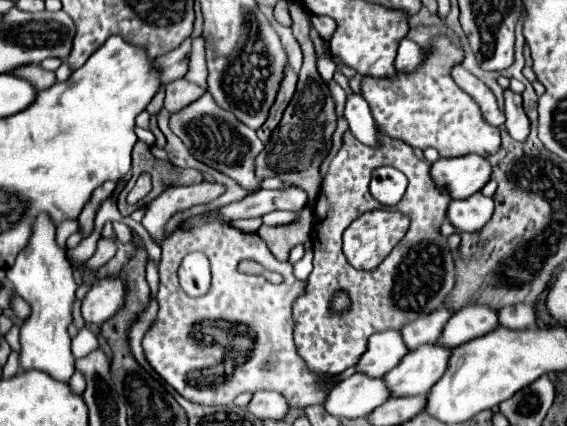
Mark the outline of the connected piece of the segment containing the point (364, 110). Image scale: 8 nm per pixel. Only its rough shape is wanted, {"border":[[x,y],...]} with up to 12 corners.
{"border":[[347,94],[351,132],[377,146],[377,126],[361,94]]}

